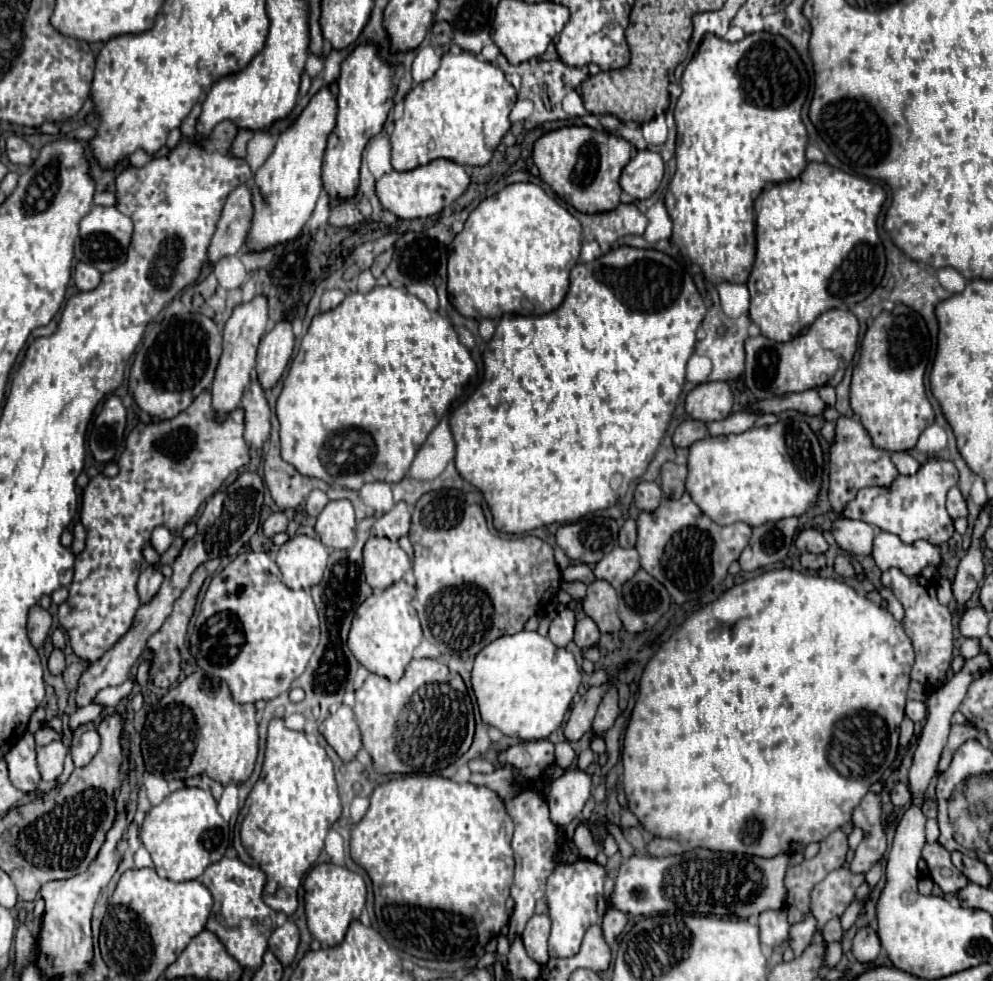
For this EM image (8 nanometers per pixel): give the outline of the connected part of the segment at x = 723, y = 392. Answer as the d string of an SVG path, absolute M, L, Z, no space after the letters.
M726 381L702 383L686 397L686 413L698 421L726 419L734 405L734 393Z

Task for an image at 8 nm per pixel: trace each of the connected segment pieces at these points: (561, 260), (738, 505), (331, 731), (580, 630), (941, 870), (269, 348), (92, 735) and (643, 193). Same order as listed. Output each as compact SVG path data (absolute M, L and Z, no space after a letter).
M512 183L506 185L500 193L484 199L466 219L462 233L456 235L452 247L452 255L448 259L448 299L450 303L456 307L456 311L464 317L470 319L500 319L502 313L518 313L518 315L546 315L554 309L558 309L558 305L564 301L566 293L568 293L568 277L570 277L570 269L578 263L578 255L580 255L580 245L582 245L582 227L580 221L576 217L572 217L568 213L568 209L564 209L554 197L550 197L540 185L534 183Z
M778 421L768 427L754 427L738 435L720 435L696 441L688 455L688 477L686 491L692 501L718 525L732 525L736 521L748 523L750 527L764 525L768 521L780 521L782 517L802 517L808 509L818 505L822 475L824 475L824 453L816 433L798 423L798 443L788 445L788 425Z
M340 705L330 717L326 717L320 725L320 733L326 737L328 745L338 753L344 763L352 761L362 749L360 729L348 705Z
M584 617L582 621L576 623L576 631L574 631L574 643L580 649L588 649L592 645L596 645L600 639L600 629L596 627L596 623L590 617Z
M938 842L926 843L922 850L922 859L928 865L928 873L930 873L932 881L944 893L956 893L968 885L968 879L952 865L950 853Z
M280 321L272 327L270 333L266 333L258 347L258 361L256 361L256 375L264 391L272 389L284 369L288 367L288 361L294 351L294 335L292 325L288 321Z
M96 729L82 733L80 741L72 745L72 757L74 757L74 765L82 767L88 765L92 761L92 757L98 753L100 749L100 735Z
M638 151L638 155L624 167L620 187L632 199L648 199L664 177L664 161L656 151Z

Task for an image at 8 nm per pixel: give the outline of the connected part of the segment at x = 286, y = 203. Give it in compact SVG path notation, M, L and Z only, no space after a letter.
M322 89L310 99L308 107L294 121L294 125L288 127L278 137L272 155L254 175L256 187L260 191L260 197L264 197L266 205L254 211L252 227L246 239L246 251L260 253L280 243L294 241L302 231L302 227L308 223L322 191L320 179L322 157L326 151L328 135L332 133L334 125L336 125L336 99L332 97L330 89Z

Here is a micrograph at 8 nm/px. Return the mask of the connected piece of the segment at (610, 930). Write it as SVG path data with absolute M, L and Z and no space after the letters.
M608 909L606 915L604 915L604 921L602 921L602 929L604 929L606 941L612 943L622 933L622 929L626 927L626 923L628 923L626 913L622 913L618 909Z

